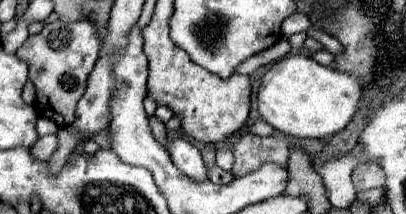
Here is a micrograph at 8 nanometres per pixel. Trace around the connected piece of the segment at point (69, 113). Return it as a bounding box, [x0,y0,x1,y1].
[17,20,101,128]

